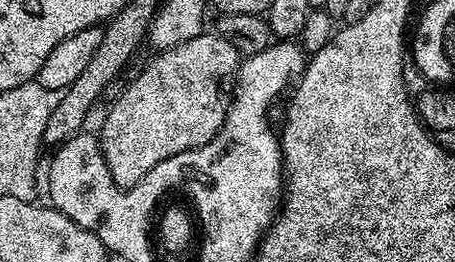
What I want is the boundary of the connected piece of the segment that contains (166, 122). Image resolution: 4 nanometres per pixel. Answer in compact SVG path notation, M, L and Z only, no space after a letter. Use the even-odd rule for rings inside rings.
M217 34L188 38L188 42L180 42L180 46L164 48L153 55L143 66L142 73L115 98L114 105L107 107L107 117L100 133L104 162L120 188L136 186L136 182L143 179L152 166L176 154L204 147L217 134L227 110L227 105L222 102L222 79L233 77L240 65L238 47Z

